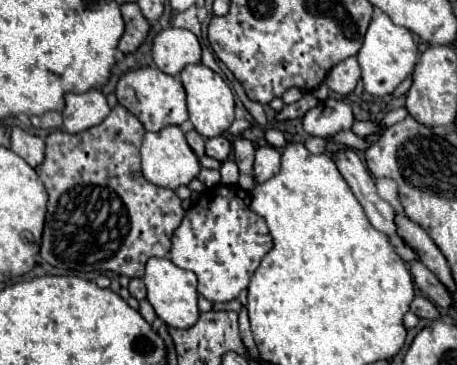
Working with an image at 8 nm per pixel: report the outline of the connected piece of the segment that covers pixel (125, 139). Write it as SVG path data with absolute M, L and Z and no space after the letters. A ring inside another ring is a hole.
M116 105L112 113L96 127L70 135L54 131L46 137L46 159L36 167L48 191L48 213L40 257L66 271L112 271L126 277L142 277L150 257L166 257L172 245L172 233L184 217L182 203L172 189L156 187L140 173L140 143L146 129L126 107Z

